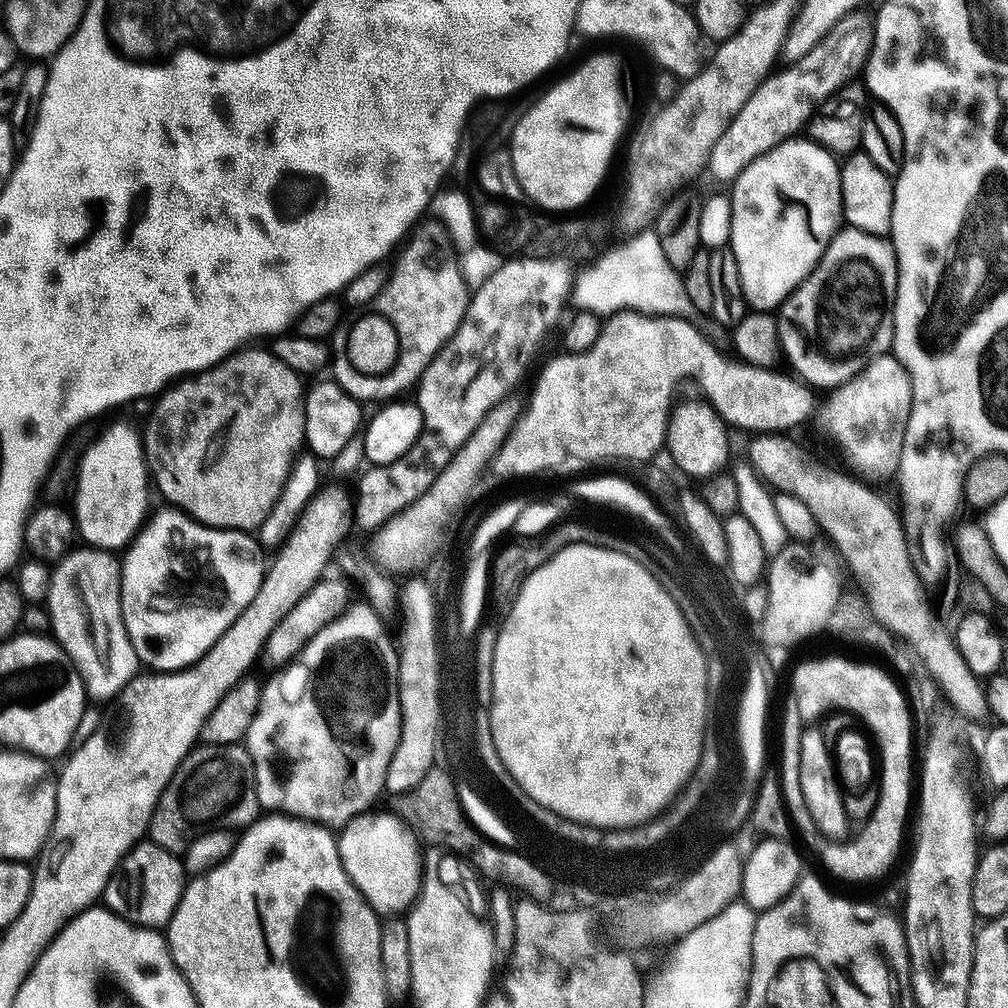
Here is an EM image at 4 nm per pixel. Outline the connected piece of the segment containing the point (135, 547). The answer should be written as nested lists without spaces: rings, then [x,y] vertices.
[[[179,510],[167,511],[160,512],[157,516],[155,513],[145,523],[144,527],[136,533],[132,543],[123,553],[120,565],[120,605],[122,606],[122,618],[126,626],[126,634],[130,634],[130,642],[138,654],[141,665],[148,667],[149,664],[152,667],[149,669],[156,672],[179,672],[180,669],[188,668],[191,664],[202,659],[212,649],[214,642],[218,642],[218,638],[222,638],[222,634],[226,634],[226,630],[238,618],[238,614],[242,614],[242,610],[246,610],[246,606],[250,606],[254,594],[258,594],[258,586],[266,571],[266,556],[264,560],[263,554],[265,555],[265,553],[262,551],[260,541],[255,535],[249,534],[247,531],[234,528],[211,528],[198,523]]]

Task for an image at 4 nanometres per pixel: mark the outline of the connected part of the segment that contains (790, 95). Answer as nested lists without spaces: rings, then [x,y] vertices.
[[[849,14],[828,31],[820,41],[811,48],[800,60],[793,60],[787,66],[773,71],[750,94],[746,106],[738,110],[738,114],[726,126],[722,138],[714,142],[714,150],[710,150],[710,158],[706,169],[707,175],[721,180],[724,186],[732,181],[762,154],[766,154],[774,146],[784,140],[793,139],[796,132],[805,127],[812,119],[822,101],[835,94],[853,78],[861,75],[862,69],[868,62],[872,49],[873,21],[860,14]]]

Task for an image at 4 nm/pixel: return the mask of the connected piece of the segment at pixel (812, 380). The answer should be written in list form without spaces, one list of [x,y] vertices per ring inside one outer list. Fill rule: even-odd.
[[[844,226],[826,246],[814,270],[784,300],[776,316],[776,341],[791,371],[813,389],[835,390],[853,380],[871,360],[891,349],[894,338],[894,302],[896,301],[896,252],[887,239],[871,236]],[[792,324],[804,336],[792,336]]]

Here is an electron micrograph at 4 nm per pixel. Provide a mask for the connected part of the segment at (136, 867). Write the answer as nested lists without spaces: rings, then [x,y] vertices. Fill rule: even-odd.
[[[151,842],[131,848],[110,878],[103,903],[117,916],[141,928],[163,929],[170,922],[184,893],[186,873],[179,855],[167,852]]]

